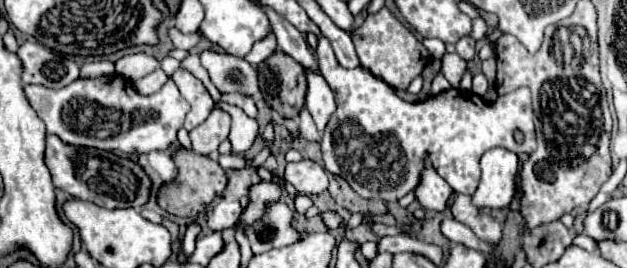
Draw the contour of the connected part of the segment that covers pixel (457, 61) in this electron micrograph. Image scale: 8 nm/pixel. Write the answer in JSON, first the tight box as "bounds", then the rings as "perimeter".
{"bounds":[441,54,467,76],"perimeter":[[[445,54],[443,68],[441,68],[445,76],[463,76],[465,68],[467,68],[467,62],[459,54]]]}

